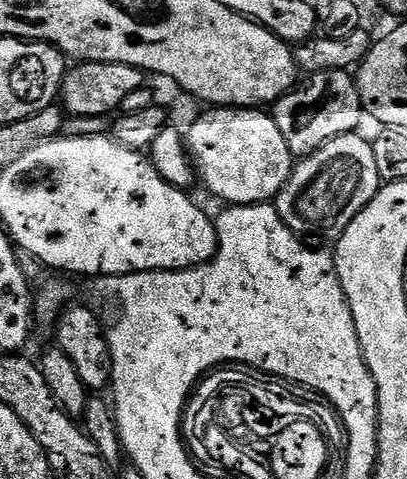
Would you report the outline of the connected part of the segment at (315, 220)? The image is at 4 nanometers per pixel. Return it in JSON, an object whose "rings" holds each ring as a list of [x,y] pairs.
{"rings":[[[359,132],[330,139],[309,157],[293,164],[290,179],[274,204],[278,215],[297,235],[313,233],[316,237],[339,238],[357,215],[374,199],[382,184],[378,163],[374,163],[371,140]]]}

